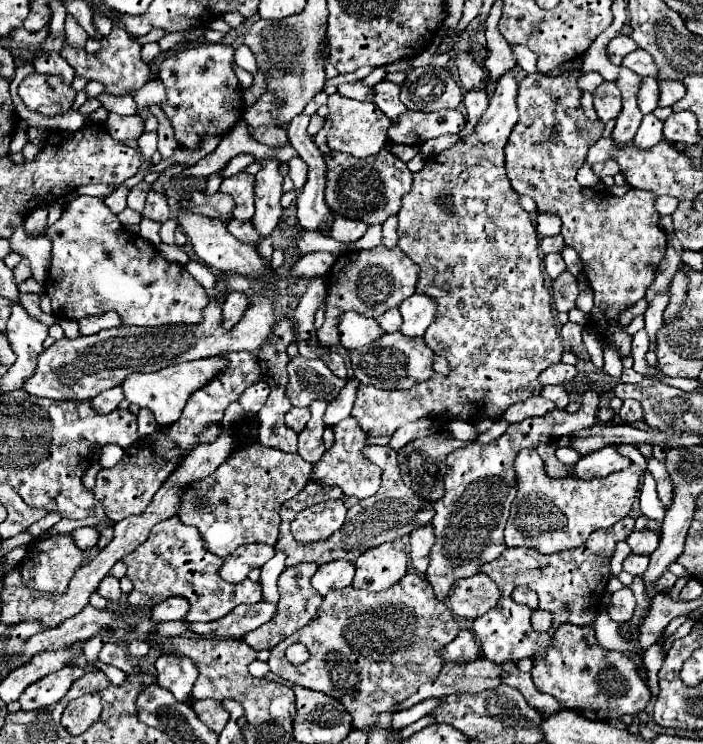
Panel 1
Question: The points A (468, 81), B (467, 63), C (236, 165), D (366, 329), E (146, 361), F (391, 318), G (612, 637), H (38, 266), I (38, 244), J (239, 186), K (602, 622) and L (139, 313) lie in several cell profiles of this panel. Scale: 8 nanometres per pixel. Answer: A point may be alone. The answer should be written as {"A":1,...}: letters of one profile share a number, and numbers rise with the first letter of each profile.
{"A":1,"B":1,"C":2,"D":3,"E":4,"F":5,"G":6,"H":7,"I":7,"J":8,"K":6,"L":9}

